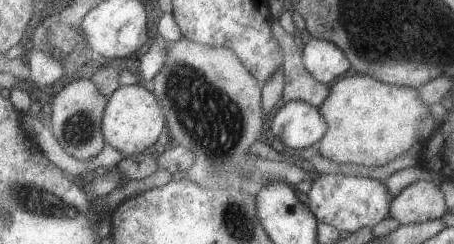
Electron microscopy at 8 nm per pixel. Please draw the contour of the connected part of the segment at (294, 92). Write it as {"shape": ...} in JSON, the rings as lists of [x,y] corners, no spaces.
{"shape":[[[278,18],[271,21],[273,37],[278,41],[282,51],[283,91],[282,104],[290,101],[304,101],[317,109],[328,96],[328,86],[318,82],[303,65],[301,48],[297,36],[292,36],[278,24]]]}

